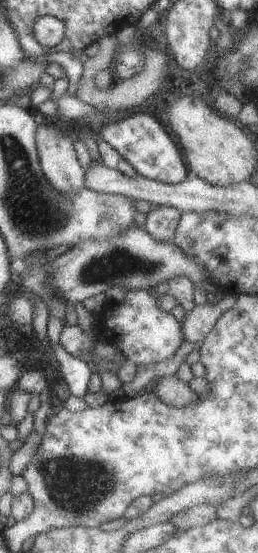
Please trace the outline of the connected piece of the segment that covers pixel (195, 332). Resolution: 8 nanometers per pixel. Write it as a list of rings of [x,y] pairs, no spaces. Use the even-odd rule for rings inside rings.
[[[224,295],[216,303],[195,305],[190,312],[185,312],[181,322],[181,332],[184,341],[200,344],[206,334],[214,327],[216,320],[230,306],[234,305],[236,297]]]

